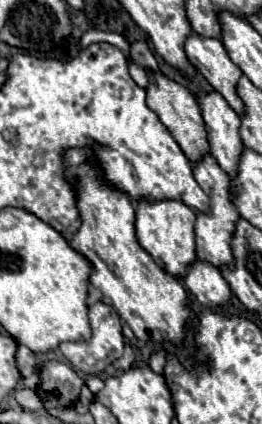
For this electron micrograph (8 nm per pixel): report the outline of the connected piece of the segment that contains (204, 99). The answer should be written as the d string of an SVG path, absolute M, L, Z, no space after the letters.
M216 90L198 92L196 102L202 112L210 154L218 160L220 168L234 176L244 144L240 140L240 116L228 106L228 102Z

